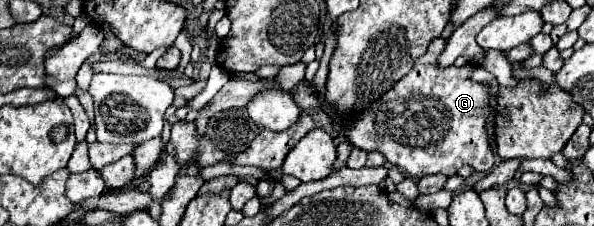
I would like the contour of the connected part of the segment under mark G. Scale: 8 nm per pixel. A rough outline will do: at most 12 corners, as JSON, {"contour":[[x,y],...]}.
{"contour":[[444,40],[346,122],[416,178],[488,172],[488,88]]}

